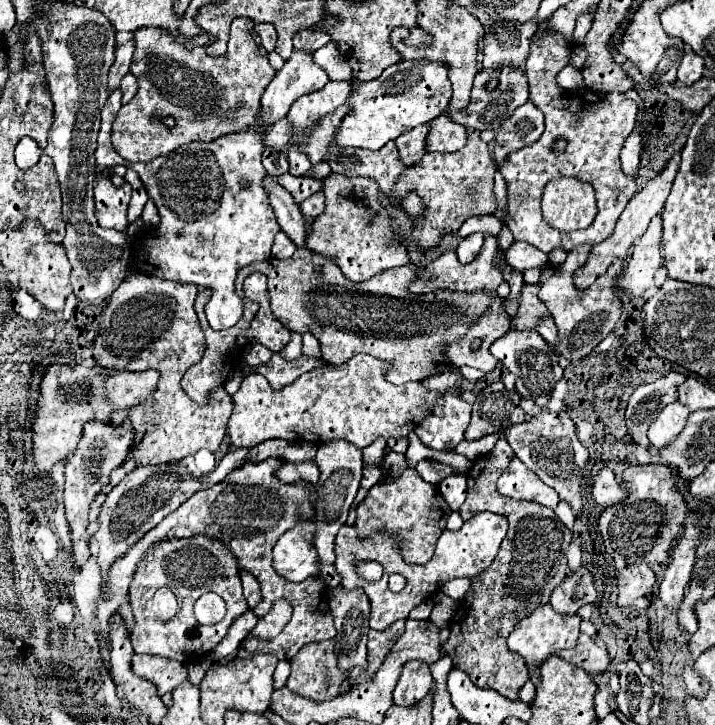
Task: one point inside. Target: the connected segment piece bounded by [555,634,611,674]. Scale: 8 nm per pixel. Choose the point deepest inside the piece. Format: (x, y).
(588, 655)

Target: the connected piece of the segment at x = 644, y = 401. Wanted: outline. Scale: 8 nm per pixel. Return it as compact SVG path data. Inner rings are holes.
M669 372L667 376L651 384L641 384L639 388L635 388L635 392L629 398L625 422L633 440L639 446L649 446L649 424L653 424L657 412L661 412L665 404L677 402L677 388L685 382L685 378L687 376L681 372Z

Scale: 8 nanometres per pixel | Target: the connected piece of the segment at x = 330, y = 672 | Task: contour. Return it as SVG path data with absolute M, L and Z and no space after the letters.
M333 640L305 644L291 662L287 688L313 702L327 702L339 694L339 684L347 674L339 672Z

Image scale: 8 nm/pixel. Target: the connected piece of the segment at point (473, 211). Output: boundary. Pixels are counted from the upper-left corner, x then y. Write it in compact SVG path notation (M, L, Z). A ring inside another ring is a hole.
M469 130L465 148L457 152L429 152L421 158L419 164L405 170L405 174L397 180L393 188L393 196L405 196L409 190L417 190L423 198L427 212L415 224L415 238L419 246L433 248L439 244L441 236L447 232L455 232L469 216L493 214L495 212L495 196L493 196L493 176L497 164L493 162L487 144L479 138L481 132Z

